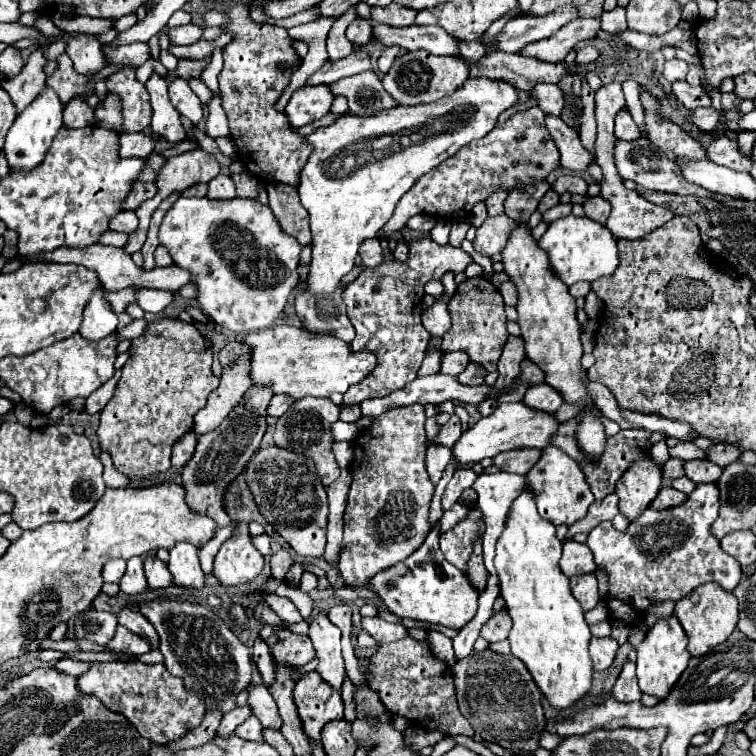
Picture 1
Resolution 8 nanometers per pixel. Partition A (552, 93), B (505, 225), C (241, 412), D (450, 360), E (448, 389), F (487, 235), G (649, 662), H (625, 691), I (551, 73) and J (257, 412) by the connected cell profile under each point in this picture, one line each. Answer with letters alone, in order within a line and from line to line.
A
B F
C J
D
E
G
H
I

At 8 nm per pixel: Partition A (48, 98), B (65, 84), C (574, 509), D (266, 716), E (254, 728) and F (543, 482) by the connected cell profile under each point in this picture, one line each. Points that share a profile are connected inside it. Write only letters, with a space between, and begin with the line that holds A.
A
B
C F
D
E

